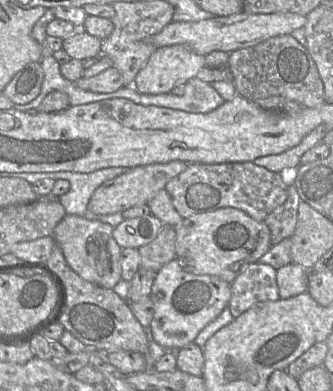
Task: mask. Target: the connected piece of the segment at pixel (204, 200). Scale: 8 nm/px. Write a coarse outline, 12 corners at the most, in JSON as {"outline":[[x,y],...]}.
{"outline":[[253,161],[191,163],[165,186],[183,219],[232,207],[258,222],[285,203]]}

